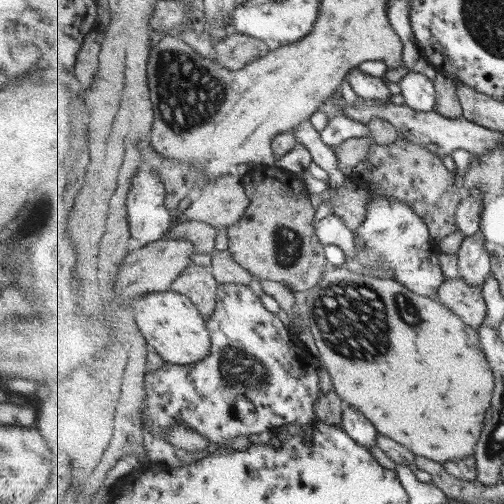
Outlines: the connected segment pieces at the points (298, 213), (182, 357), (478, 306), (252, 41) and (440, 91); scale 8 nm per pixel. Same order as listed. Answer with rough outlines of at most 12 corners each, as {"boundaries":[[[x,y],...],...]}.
{"boundaries":[[[256,164],[236,262],[305,292],[329,264],[303,179]],[[173,290],[133,300],[146,342],[168,364],[211,355],[206,318]],[[447,279],[437,300],[479,328],[488,305],[483,286]],[[230,33],[214,45],[216,60],[231,70],[267,54],[264,40]],[[437,72],[434,110],[450,119],[463,117],[457,79]]]}

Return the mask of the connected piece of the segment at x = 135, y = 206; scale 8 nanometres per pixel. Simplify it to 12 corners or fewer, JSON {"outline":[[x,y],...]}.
{"outline":[[139,168],[127,206],[132,238],[142,247],[172,228],[166,186]]}

